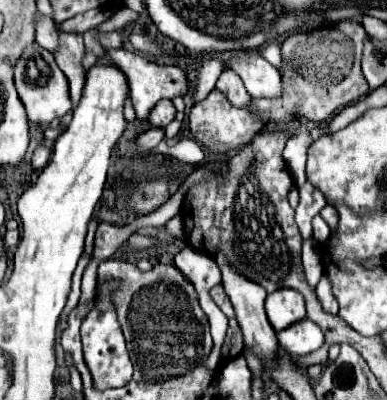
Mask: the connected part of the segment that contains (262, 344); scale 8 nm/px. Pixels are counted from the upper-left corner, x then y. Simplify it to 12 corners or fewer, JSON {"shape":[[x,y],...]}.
{"shape":[[215,252],[245,348],[259,358],[279,350],[263,302],[267,292]]}

